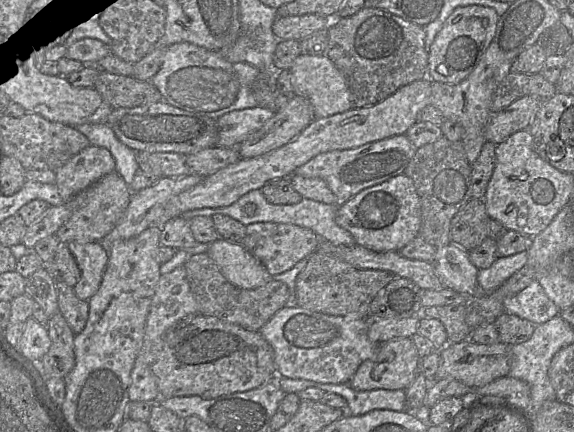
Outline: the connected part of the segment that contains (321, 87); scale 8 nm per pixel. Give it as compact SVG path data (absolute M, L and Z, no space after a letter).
M301 54L295 58L289 71L293 94L310 101L314 118L331 116L353 108L351 92L345 76L326 55Z

